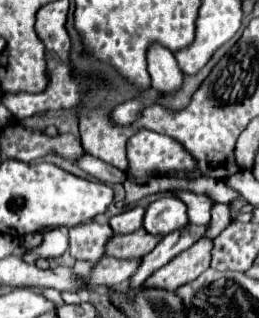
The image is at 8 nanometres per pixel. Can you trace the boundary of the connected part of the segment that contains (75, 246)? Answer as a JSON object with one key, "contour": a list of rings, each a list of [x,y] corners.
{"contour":[[[90,221],[70,229],[70,255],[88,263],[96,263],[104,255],[104,243],[114,235],[104,221]]]}

